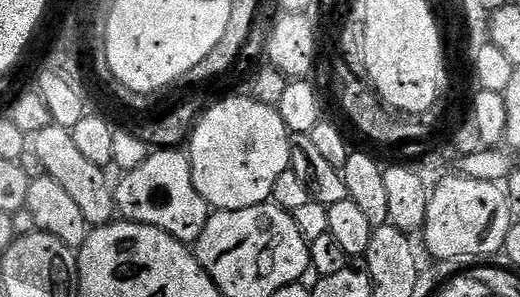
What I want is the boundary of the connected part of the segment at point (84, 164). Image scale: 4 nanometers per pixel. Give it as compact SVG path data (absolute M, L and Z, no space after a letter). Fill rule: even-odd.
M52 122L46 129L39 131L31 140L31 150L36 150L36 159L41 163L43 174L54 177L68 196L78 205L82 217L86 217L89 228L104 227L117 218L116 193L113 184L108 184L105 168L89 161L75 143L71 130Z

